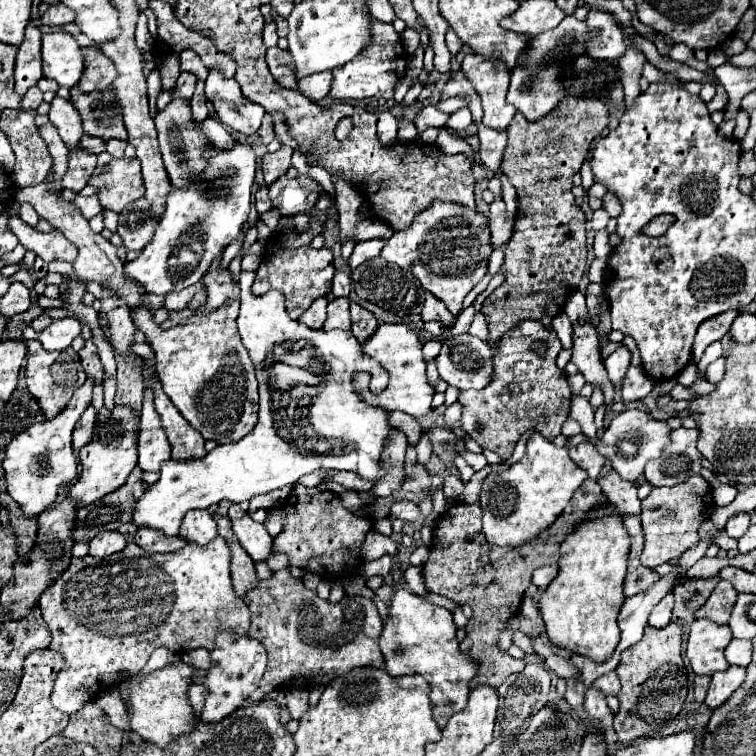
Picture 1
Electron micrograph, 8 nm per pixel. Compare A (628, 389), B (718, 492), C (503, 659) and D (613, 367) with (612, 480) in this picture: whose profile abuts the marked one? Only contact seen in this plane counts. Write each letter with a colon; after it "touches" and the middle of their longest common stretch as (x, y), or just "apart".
A: apart
B: apart
C: touches (607, 496)
D: apart

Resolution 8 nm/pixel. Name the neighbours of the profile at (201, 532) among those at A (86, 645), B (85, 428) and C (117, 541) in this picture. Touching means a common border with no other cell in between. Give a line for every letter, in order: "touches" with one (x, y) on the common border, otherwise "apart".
A: touches (202, 544)
B: apart
C: apart

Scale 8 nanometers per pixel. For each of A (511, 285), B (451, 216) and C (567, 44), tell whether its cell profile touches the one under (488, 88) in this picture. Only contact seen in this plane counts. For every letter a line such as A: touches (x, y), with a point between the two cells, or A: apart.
A: touches (511, 122)
B: apart
C: touches (507, 92)

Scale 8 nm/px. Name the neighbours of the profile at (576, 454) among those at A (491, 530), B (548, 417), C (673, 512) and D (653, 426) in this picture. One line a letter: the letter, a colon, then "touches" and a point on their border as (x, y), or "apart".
A: touches (577, 464)
B: apart
C: apart
D: touches (599, 453)

